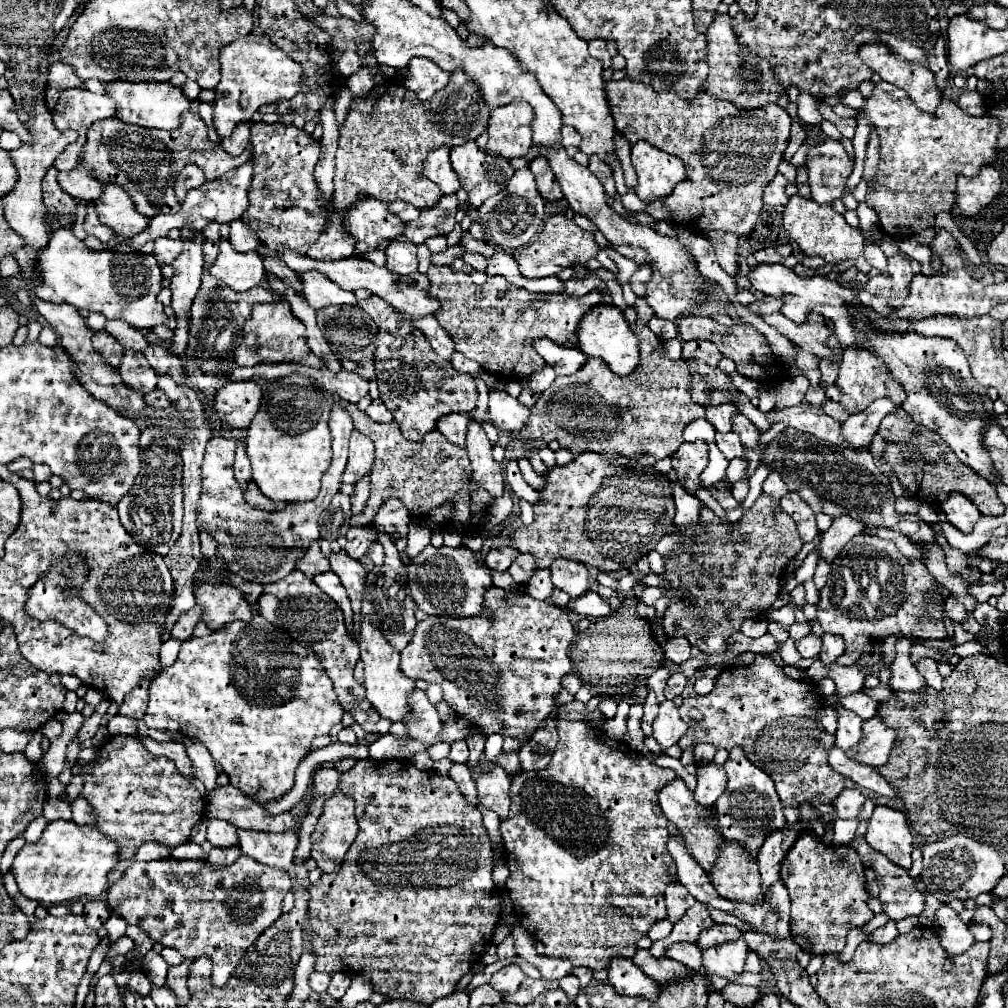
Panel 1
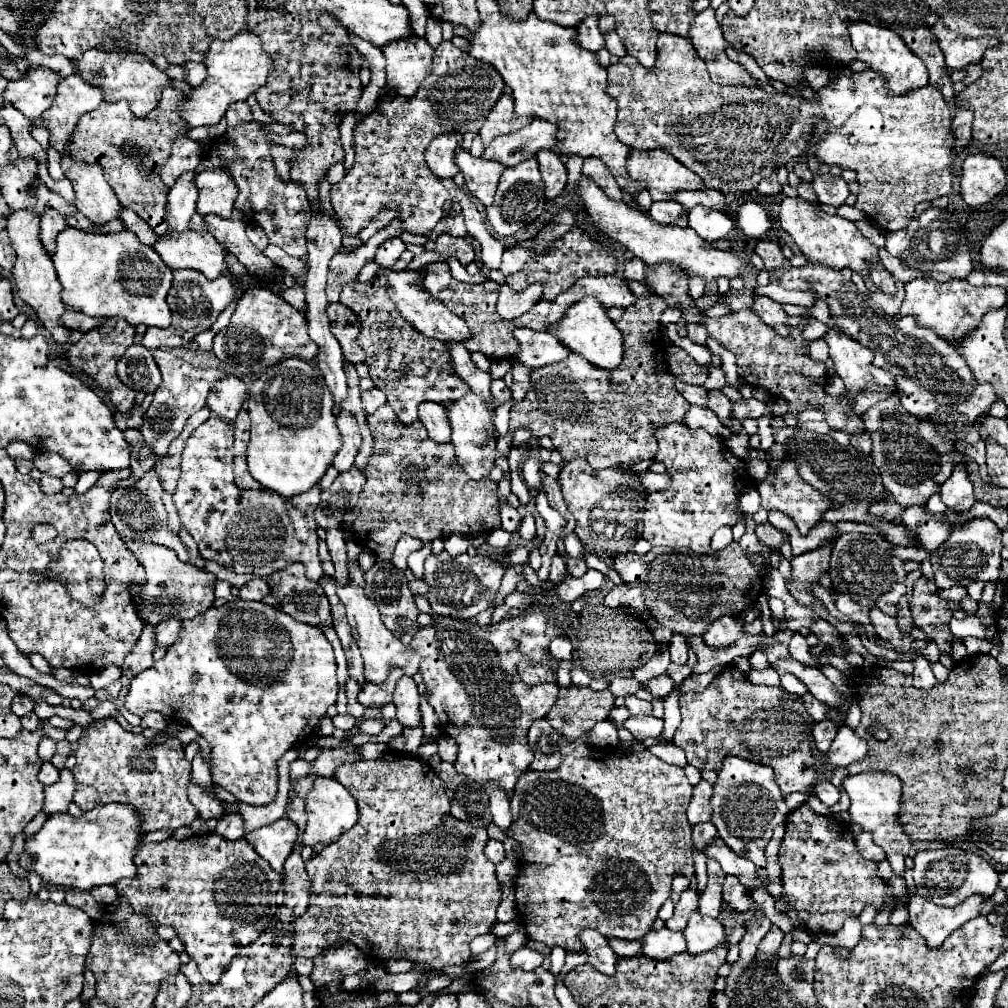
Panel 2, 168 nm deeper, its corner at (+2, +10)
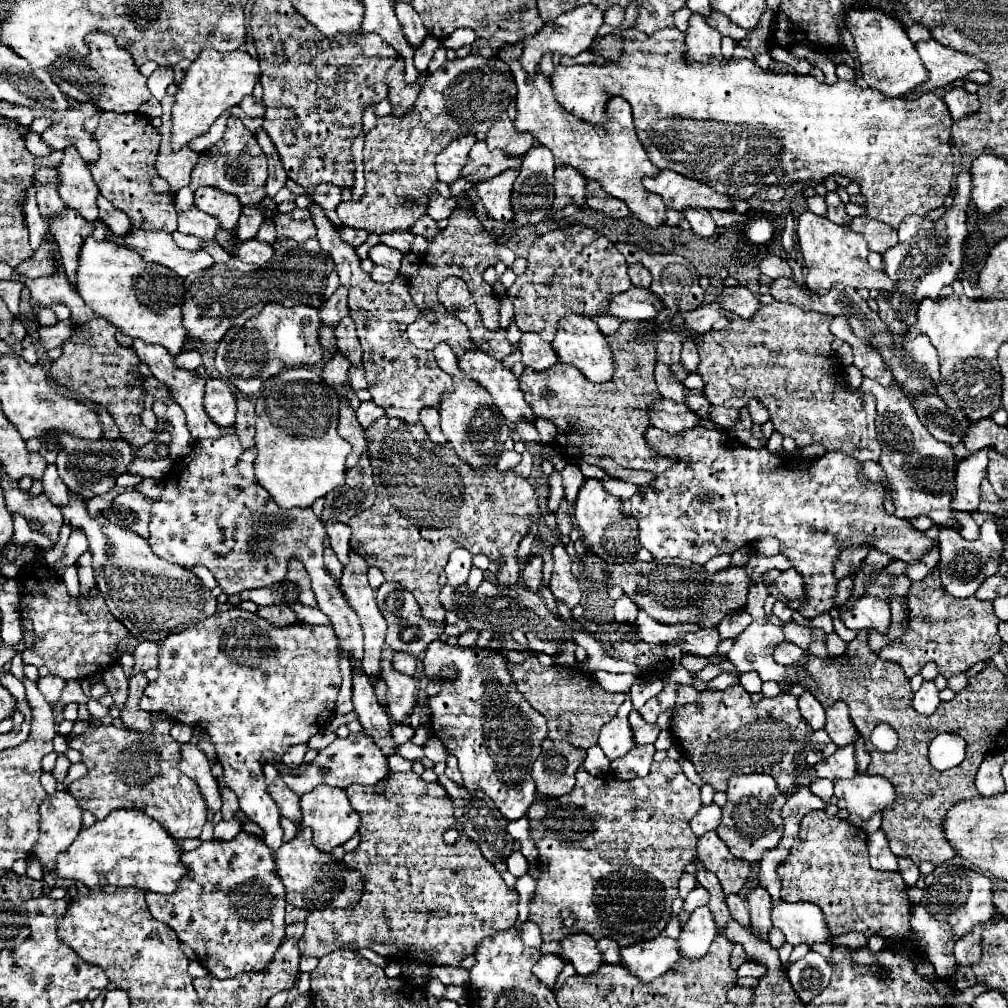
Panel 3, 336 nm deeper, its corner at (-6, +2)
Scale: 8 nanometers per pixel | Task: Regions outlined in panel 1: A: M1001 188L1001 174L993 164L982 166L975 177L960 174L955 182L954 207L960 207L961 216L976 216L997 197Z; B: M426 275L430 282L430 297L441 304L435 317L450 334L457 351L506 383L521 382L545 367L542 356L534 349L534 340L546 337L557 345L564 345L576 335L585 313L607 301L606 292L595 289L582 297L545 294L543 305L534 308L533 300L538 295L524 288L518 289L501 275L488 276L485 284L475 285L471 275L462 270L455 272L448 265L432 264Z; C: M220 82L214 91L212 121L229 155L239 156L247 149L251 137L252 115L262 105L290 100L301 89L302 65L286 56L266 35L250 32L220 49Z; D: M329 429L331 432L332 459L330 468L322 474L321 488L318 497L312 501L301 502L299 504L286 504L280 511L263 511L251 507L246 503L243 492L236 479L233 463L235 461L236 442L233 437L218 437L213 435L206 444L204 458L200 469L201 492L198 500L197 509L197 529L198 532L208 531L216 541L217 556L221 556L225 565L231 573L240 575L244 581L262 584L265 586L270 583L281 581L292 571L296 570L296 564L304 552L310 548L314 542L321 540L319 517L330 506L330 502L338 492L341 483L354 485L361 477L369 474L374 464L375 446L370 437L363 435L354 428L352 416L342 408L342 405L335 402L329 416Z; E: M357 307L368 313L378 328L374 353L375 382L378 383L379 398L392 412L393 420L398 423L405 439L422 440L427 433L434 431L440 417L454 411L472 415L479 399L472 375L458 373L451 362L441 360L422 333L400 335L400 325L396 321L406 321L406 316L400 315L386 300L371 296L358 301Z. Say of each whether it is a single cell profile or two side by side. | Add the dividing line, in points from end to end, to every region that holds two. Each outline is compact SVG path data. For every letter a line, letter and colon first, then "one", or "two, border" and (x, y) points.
A: one
B: one
C: two, border (249, 122), (242, 121), (227, 136), (221, 138)
D: two, border (355, 428), (348, 439), (348, 453), (340, 478), (342, 482)
E: one

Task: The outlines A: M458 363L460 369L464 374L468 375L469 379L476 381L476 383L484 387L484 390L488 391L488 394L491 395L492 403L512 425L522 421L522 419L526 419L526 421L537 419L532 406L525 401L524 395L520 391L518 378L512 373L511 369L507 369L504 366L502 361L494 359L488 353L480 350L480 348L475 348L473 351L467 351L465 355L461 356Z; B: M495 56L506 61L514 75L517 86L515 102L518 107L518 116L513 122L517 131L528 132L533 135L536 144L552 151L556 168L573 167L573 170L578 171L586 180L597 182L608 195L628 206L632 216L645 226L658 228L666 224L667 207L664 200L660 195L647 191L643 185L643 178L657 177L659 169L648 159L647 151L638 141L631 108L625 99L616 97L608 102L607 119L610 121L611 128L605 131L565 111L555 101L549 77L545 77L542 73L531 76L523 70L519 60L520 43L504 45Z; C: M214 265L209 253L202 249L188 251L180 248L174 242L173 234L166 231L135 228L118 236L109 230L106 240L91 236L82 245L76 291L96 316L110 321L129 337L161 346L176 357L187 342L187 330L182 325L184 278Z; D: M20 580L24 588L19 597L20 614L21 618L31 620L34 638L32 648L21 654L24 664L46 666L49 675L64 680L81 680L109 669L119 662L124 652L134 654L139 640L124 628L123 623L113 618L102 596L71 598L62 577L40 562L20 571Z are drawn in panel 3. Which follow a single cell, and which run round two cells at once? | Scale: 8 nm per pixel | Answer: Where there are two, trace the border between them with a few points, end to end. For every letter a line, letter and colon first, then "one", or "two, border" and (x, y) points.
A: one
B: one
C: two, border (106, 240), (133, 249), (145, 261), (157, 262), (171, 268), (183, 278)
D: one

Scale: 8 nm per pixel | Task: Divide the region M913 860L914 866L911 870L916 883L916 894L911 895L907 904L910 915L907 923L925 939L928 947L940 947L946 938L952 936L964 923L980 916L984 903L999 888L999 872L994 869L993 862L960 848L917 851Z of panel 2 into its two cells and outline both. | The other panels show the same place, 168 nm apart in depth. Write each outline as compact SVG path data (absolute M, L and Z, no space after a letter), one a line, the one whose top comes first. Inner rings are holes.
M960 848L917 851L913 860L914 866L911 870L916 883L916 894L931 899L936 905L953 907L971 895L989 898L999 888L999 872L994 869L993 862L986 861L970 851Z
M911 895L907 907L909 913L908 924L923 937L930 948L940 947L946 941L946 938L952 936L960 927L970 919L979 917L982 912L982 906L988 901L988 896L971 895L960 904L953 907L936 905L931 899L920 897L920 895Z

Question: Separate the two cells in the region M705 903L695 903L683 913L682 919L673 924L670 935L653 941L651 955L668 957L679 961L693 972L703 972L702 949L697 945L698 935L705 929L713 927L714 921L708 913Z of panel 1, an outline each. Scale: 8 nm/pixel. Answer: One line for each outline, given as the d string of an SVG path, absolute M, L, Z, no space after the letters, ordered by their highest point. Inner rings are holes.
M695 903L683 913L682 919L673 924L670 935L653 941L651 945L651 955L654 957L664 957L666 949L678 943L696 943L698 935L705 929L713 927L714 921L708 913L705 903Z
M678 943L671 945L669 949L666 949L665 956L668 959L679 961L679 963L693 970L693 972L704 971L702 949L697 943Z

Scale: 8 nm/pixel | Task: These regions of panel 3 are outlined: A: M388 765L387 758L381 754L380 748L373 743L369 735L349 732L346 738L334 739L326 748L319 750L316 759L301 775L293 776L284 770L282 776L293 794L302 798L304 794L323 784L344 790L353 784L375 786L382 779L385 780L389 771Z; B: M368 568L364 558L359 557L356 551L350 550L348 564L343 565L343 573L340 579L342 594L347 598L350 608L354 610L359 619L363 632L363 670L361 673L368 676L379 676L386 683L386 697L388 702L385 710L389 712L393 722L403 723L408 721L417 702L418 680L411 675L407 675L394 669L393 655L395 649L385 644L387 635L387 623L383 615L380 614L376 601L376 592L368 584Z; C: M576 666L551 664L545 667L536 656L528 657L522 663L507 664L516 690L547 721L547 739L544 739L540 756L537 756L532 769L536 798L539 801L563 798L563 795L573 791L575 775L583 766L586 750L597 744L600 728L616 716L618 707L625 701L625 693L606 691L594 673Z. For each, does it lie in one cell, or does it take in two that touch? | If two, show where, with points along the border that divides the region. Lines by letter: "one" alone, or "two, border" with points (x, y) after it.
A: one
B: two, border (385, 644), (380, 649), (379, 675)
C: two, border (547, 738), (566, 740), (585, 750)

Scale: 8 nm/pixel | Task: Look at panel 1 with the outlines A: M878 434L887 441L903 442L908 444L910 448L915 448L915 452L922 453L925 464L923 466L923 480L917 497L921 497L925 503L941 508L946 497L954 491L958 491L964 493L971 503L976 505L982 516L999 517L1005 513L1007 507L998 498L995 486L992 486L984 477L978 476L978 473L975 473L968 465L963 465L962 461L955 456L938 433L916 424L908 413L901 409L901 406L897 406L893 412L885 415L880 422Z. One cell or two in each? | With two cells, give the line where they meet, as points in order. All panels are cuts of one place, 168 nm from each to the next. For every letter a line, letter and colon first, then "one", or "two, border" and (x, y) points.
A: one

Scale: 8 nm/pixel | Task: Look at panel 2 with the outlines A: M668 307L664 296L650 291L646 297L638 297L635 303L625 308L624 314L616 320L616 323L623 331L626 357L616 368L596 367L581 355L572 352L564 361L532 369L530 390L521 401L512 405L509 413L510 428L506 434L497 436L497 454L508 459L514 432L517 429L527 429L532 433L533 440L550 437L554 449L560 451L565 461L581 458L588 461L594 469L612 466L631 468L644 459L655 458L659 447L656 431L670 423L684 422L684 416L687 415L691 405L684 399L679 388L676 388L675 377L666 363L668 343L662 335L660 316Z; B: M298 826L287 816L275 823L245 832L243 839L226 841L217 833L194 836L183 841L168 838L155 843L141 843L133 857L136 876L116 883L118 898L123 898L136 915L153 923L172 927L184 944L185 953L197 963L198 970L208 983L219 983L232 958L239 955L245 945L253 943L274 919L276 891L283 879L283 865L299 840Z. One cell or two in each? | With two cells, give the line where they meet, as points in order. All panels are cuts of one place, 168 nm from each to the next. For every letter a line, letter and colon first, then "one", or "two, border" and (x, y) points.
A: one
B: two, border (243, 839), (274, 870), (281, 873)

